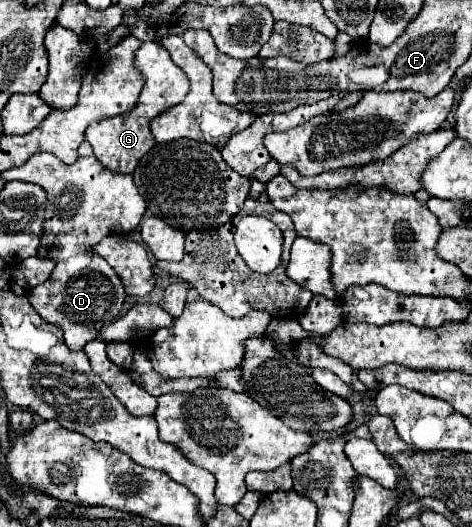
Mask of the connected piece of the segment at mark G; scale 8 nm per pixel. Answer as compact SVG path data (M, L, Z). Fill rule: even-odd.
M144 42L140 46L140 50L136 52L136 68L146 78L146 84L140 92L136 106L126 114L106 118L102 122L88 126L86 130L86 140L90 142L98 162L106 166L106 170L122 172L122 174L132 174L134 168L138 166L138 160L156 144L150 132L150 120L160 116L164 110L180 104L190 88L188 76L172 62L168 50L158 42Z

